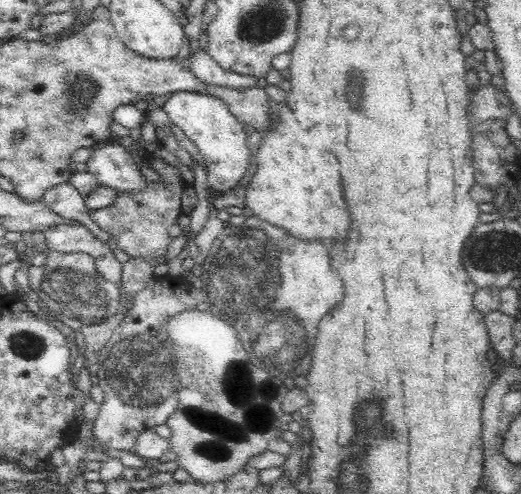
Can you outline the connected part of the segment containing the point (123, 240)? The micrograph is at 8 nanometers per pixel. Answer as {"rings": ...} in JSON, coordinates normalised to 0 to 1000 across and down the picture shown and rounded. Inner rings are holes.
{"rings":[[[290,324],[290,340],[321,360],[321,372],[284,368],[267,393],[228,393],[228,401],[211,417],[175,427],[171,443],[192,466],[221,486],[223,502],[236,506],[248,522],[267,520],[298,530],[299,522],[317,518],[330,482],[321,474],[324,457],[342,453],[347,435],[347,352],[336,336],[317,332],[315,324]]]}

